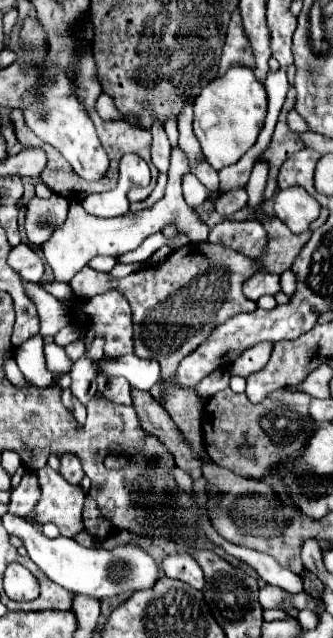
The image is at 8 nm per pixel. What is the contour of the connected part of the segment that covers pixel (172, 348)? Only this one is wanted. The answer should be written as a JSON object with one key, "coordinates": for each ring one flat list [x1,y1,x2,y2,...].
{"coordinates":[[260,209,252,211,252,217,260,219,260,223,266,227,268,238,266,251,258,261,246,259,246,255,240,255,238,251,232,251,222,243,204,241,198,243,198,247,196,243,188,243,178,251,170,253,164,263,156,267,144,267,124,279,110,279,106,273,84,267,70,281,76,297,80,299,90,299,108,289,118,289,122,291,122,295,126,295,132,307,134,321,134,355,156,359,160,363,160,383,164,385,164,395,160,403,166,413,172,415,178,431,186,435,186,443,190,443,190,447,198,451,198,457,206,455,202,439,202,397,198,397,194,389,178,387,178,383,174,383,174,375,180,361,190,355,200,343,204,343,204,339,210,337,214,327,238,313,254,311,256,303,244,299,242,283,250,279,250,275,254,275,256,271,270,271,281,275,286,269,290,269,294,257,312,235,310,231,294,235,278,217,266,215]]}

